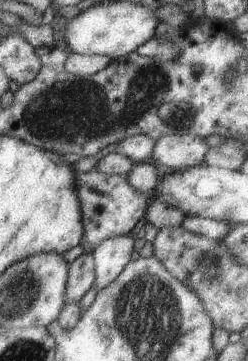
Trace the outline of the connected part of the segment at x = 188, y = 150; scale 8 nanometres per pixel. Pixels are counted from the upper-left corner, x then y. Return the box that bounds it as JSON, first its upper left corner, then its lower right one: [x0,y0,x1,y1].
[150,134,209,171]

